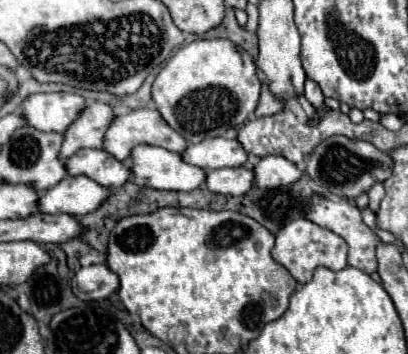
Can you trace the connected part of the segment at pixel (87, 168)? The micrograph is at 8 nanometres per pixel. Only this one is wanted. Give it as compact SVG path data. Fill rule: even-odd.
M81 150L67 160L69 174L83 174L107 188L121 188L131 176L127 162L117 160L105 150Z

